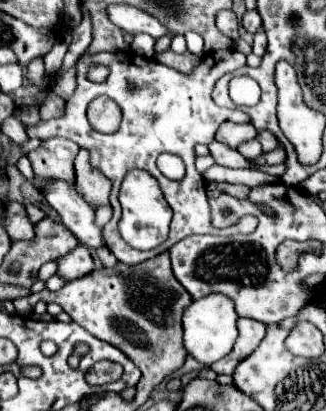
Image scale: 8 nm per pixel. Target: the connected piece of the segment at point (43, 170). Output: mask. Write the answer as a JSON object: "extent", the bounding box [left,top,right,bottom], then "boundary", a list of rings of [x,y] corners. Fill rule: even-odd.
{"extent":[30,137,80,193],"boundary":[[[52,137],[40,143],[38,149],[30,151],[30,163],[34,171],[34,179],[30,181],[34,189],[44,193],[44,187],[52,183],[52,179],[64,179],[64,183],[74,183],[74,157],[78,155],[80,147],[68,139]]]}

